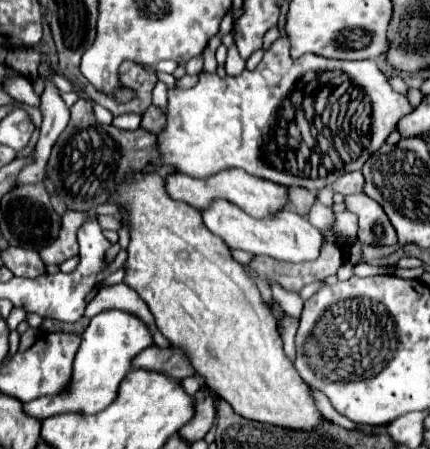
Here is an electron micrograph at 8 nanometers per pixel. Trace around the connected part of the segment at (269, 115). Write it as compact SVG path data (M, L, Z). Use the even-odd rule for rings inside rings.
M280 36L266 50L262 62L254 70L244 68L242 74L238 76L228 74L224 78L212 72L200 72L198 84L188 90L178 90L174 86L172 74L158 72L149 66L143 67L146 70L153 70L158 80L166 82L168 86L168 118L164 130L156 136L158 158L152 160L152 166L154 168L172 166L174 170L194 178L208 178L226 168L242 168L244 172L254 174L258 178L272 180L282 186L298 186L314 192L318 188L330 186L336 178L340 178L346 172L360 170L364 162L372 156L372 152L376 152L384 144L388 134L396 128L396 122L404 114L410 114L414 110L404 94L398 94L390 88L386 76L380 72L374 60L362 60L362 62L328 60L316 54L292 58L290 42L286 36ZM334 70L340 70L350 78L350 98L344 114L340 108L340 100L332 92L330 98L324 102L324 108L330 106L330 118L324 120L316 104L316 76Z

